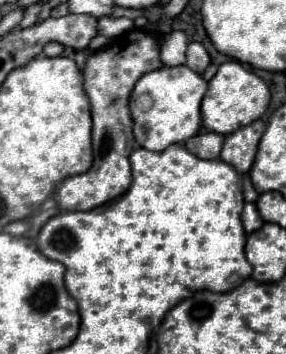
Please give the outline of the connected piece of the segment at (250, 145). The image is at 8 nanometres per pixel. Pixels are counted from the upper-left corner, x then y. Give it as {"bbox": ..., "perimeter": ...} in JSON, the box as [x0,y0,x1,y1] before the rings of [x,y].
{"bbox":[221,119,265,173],"perimeter":[[[261,119],[237,129],[235,133],[225,135],[225,143],[221,149],[221,159],[233,165],[239,173],[247,173],[251,169],[251,161],[255,159],[255,145],[263,135],[265,123]]]}

